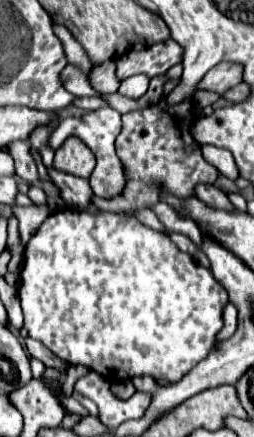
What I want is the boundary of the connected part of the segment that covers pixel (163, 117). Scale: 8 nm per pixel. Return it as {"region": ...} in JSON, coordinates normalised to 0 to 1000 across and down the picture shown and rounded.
{"region":[[[638,229],[575,252],[488,261],[480,302],[457,316],[457,352],[488,380],[496,426],[480,449],[449,449],[449,458],[362,449],[362,467],[394,481],[591,476],[630,462],[638,439],[669,439],[677,449],[732,458],[764,449],[764,430],[780,421],[835,421],[858,403],[858,389],[795,362],[787,330],[756,316],[752,291],[768,275],[760,252],[764,238],[748,229],[701,243],[661,243]]]}

